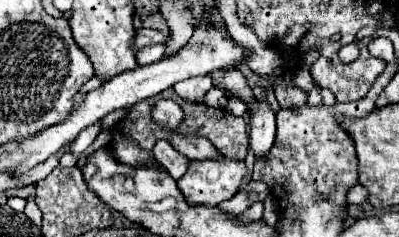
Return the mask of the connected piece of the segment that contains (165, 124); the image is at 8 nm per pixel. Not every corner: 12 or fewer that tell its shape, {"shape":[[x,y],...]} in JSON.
{"shape":[[162,99],[152,110],[160,128],[176,130],[184,120],[174,100]]}

